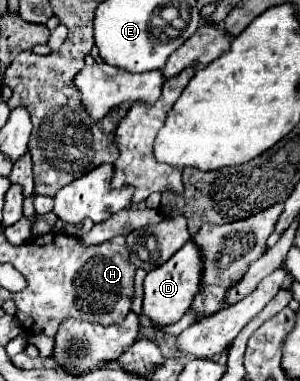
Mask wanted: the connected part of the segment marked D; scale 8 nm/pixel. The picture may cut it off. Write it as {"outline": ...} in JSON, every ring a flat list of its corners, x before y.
{"outline":[[193,241,185,243,185,249,177,253,177,257,171,257,165,265,153,269,145,277,145,297,143,297,143,315,151,319,153,327,165,327,171,323,177,323,185,311,189,309,189,303,193,301,197,289,201,283,201,255,197,245]]}

